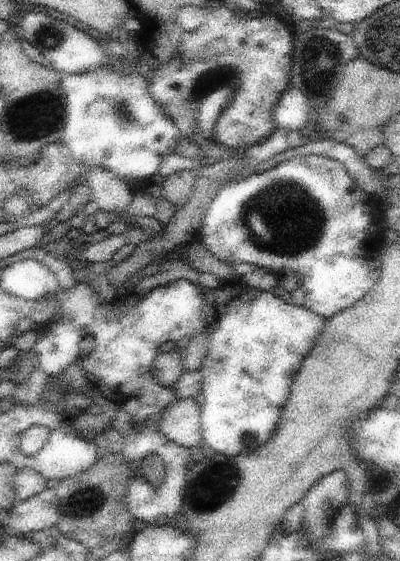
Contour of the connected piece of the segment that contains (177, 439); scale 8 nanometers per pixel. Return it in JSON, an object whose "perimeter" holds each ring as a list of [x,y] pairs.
{"perimeter":[[[175,398],[164,411],[159,427],[168,440],[186,448],[201,446],[204,442],[201,405],[191,398]]]}

